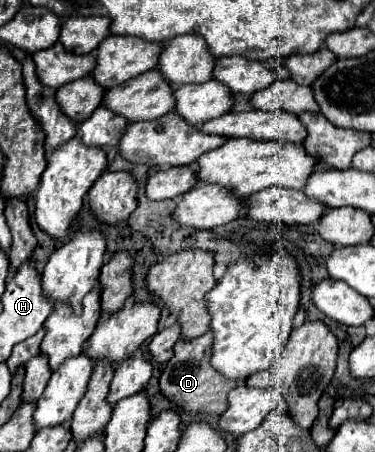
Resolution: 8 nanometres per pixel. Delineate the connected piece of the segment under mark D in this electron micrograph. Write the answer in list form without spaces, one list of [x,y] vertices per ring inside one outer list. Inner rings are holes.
[[[207,331],[201,337],[195,339],[179,339],[175,343],[175,355],[169,359],[169,363],[165,363],[163,373],[161,373],[161,391],[163,395],[179,409],[187,409],[187,411],[199,411],[203,415],[221,415],[227,411],[229,403],[227,403],[227,393],[239,385],[243,385],[245,381],[235,381],[235,379],[227,379],[225,375],[221,375],[219,371],[213,369],[211,361],[211,345],[213,345],[213,333]]]

